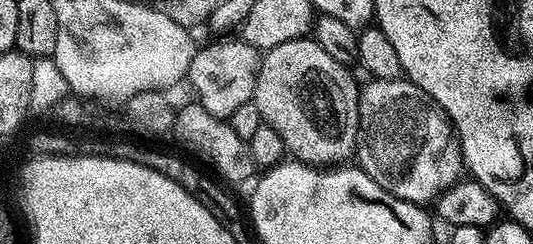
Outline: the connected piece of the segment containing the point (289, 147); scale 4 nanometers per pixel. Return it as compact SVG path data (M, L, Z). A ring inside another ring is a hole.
M309 36L287 40L287 44L279 44L279 48L264 51L252 102L259 104L262 123L283 136L286 151L296 161L325 168L354 157L359 128L359 82L349 75L349 70L346 63L331 60L331 56L327 56L327 52Z

